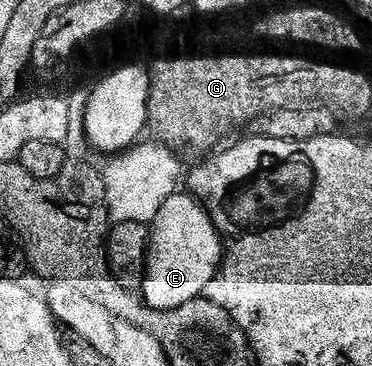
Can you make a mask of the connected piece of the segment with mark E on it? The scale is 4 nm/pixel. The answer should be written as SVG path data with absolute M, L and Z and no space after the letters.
M187 192L171 194L149 226L147 265L141 283L143 301L154 310L172 310L206 295L207 285L218 274L224 253L211 217L198 201Z

